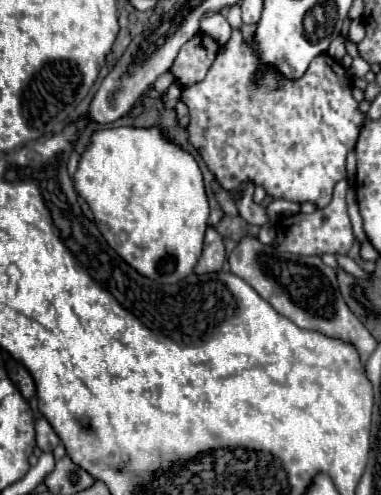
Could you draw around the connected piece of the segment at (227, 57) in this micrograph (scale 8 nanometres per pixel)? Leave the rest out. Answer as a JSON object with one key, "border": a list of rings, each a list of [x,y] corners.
{"border":[[[233,31],[225,45],[225,51],[217,55],[203,81],[193,87],[185,87],[181,101],[189,109],[189,141],[203,155],[209,169],[215,173],[223,189],[233,191],[239,183],[255,181],[263,185],[273,199],[287,199],[295,203],[313,203],[317,209],[327,207],[333,197],[337,181],[345,179],[345,157],[355,147],[357,135],[365,125],[365,113],[359,111],[359,103],[351,95],[351,79],[337,67],[329,55],[319,55],[307,73],[297,81],[279,79],[269,71],[259,87],[253,87],[253,73],[259,57],[253,53],[251,43],[245,43],[241,31]]]}

